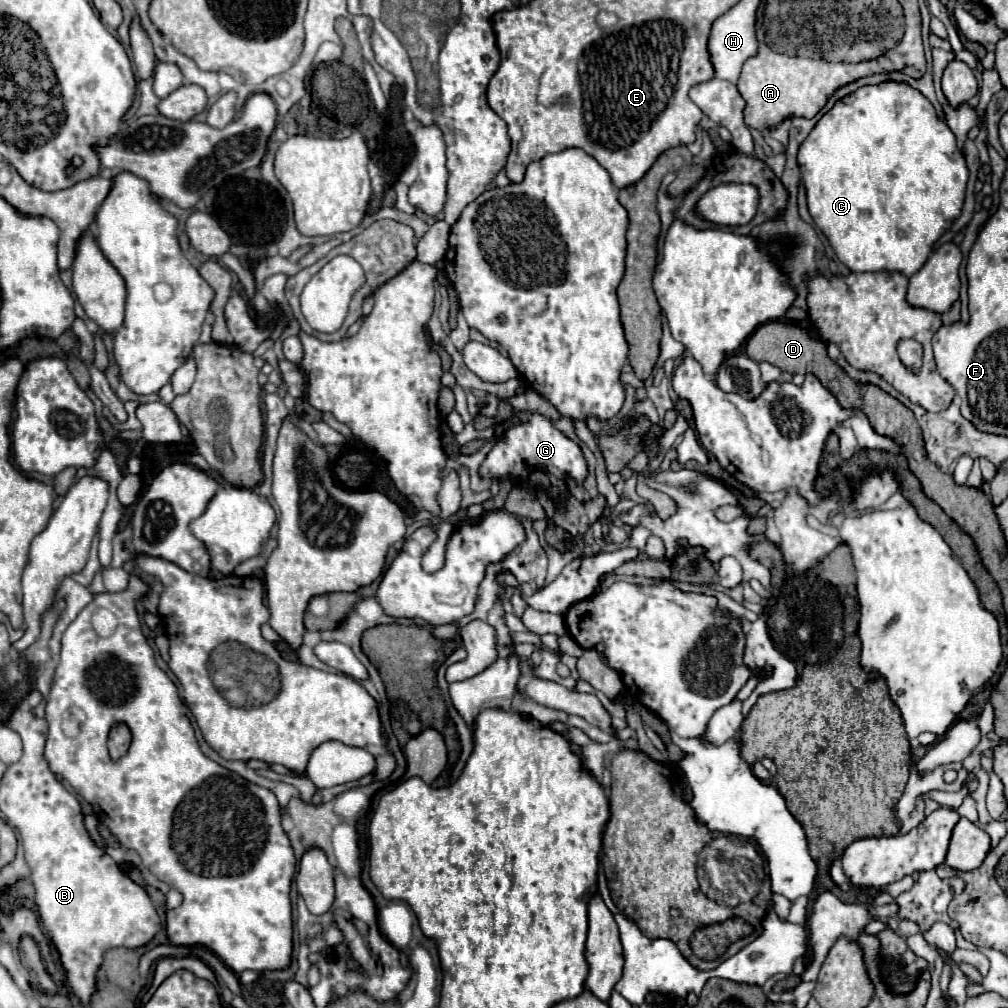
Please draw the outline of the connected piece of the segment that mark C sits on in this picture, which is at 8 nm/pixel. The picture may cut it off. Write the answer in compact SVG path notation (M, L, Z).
M887 80L881 84L873 84L873 86L863 86L855 92L851 92L849 96L841 98L835 102L835 106L823 114L819 118L819 122L815 124L815 128L811 130L811 134L807 136L807 140L801 144L799 148L799 168L801 168L801 178L807 190L807 204L809 204L809 212L815 220L815 224L823 230L823 234L829 238L837 258L851 270L851 272L879 272L879 270L893 270L893 272L901 272L905 276L915 274L925 260L931 254L933 244L937 242L937 238L951 228L951 224L959 218L961 214L961 206L963 206L963 198L965 198L965 186L967 186L967 178L969 178L969 168L965 162L963 152L957 148L957 140L955 134L951 132L951 128L947 126L947 122L941 122L941 118L937 116L933 104L913 86L909 86L907 82L895 82L895 80Z

